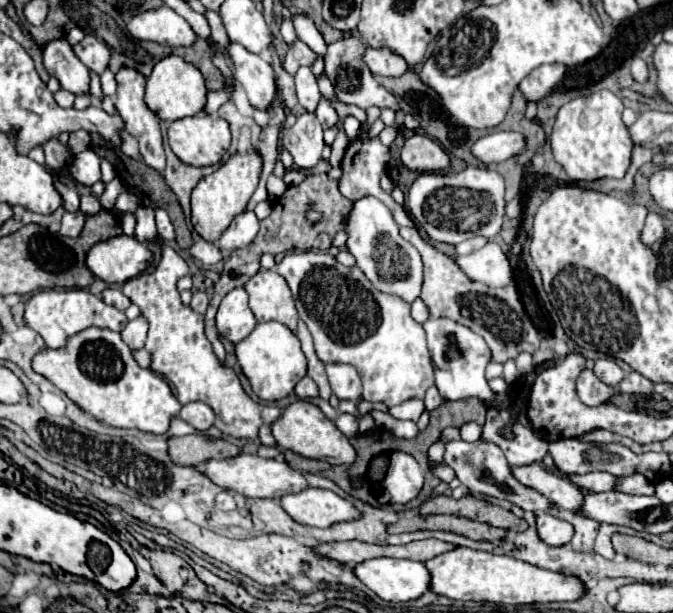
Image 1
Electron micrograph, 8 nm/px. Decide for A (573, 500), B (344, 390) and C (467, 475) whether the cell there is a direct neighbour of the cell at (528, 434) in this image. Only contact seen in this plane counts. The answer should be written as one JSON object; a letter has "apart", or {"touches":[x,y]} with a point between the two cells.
{"A":{"touches":[526,465]},"B":"apart","C":{"touches":[499,449]}}

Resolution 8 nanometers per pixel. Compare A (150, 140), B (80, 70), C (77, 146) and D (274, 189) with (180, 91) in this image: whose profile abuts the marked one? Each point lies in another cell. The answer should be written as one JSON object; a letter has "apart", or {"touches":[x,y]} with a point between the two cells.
{"A":{"touches":[147,104]},"B":"apart","C":"apart","D":"apart"}

